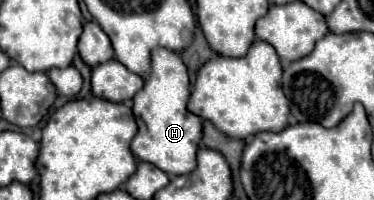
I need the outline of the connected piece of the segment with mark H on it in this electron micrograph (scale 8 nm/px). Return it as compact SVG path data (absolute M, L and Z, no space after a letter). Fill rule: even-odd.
M168 48L152 50L152 74L144 88L134 96L134 118L138 132L130 144L136 158L154 164L166 174L188 174L196 168L196 152L202 138L202 120L186 110L190 98L188 70L178 52Z

